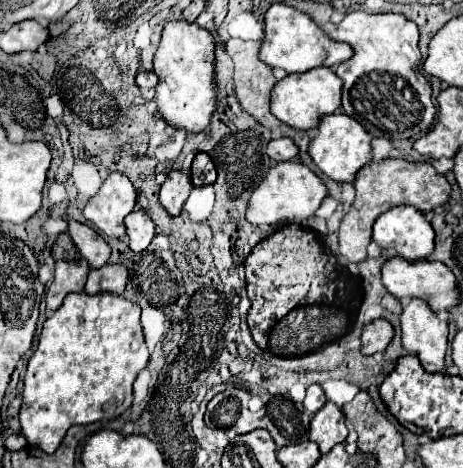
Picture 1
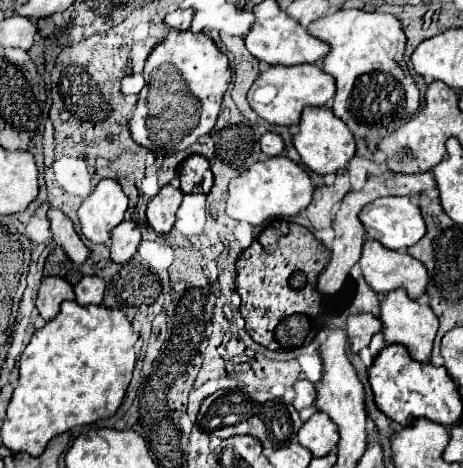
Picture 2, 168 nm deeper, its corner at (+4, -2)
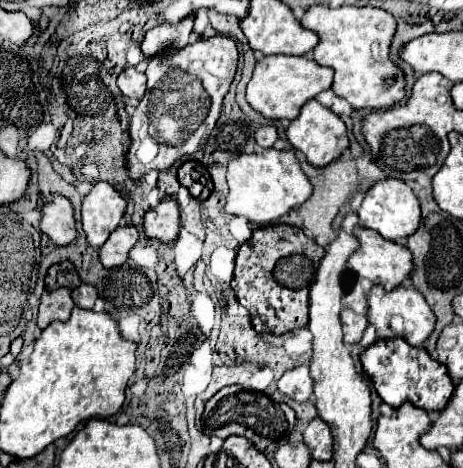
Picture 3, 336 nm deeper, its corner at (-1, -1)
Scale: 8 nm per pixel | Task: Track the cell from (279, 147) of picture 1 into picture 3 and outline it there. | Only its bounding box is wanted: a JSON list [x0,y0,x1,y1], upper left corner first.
[255,124,277,148]

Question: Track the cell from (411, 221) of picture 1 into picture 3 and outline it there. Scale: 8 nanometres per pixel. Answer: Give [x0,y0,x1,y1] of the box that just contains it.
[357,178,421,240]

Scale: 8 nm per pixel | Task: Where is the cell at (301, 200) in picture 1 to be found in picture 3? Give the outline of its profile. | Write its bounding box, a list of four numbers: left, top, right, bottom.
[225,148,311,224]

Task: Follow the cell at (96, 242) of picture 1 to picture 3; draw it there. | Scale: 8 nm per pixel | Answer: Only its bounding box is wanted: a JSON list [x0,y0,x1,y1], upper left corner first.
[39,194,75,246]

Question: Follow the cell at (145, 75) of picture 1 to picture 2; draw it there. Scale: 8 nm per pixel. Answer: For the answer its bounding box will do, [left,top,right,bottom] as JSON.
[122,75,144,93]

